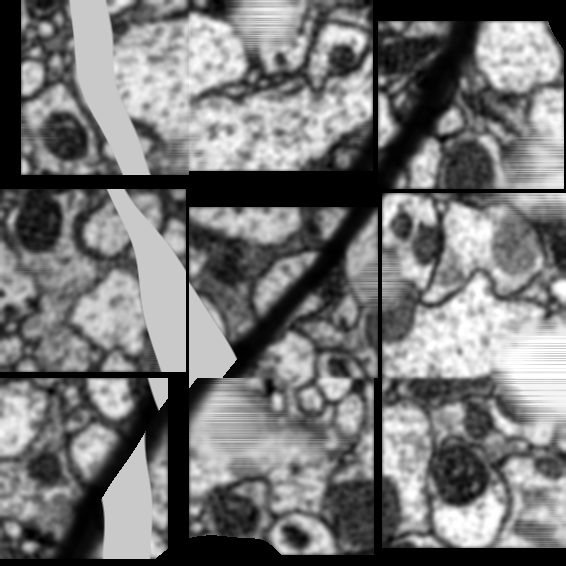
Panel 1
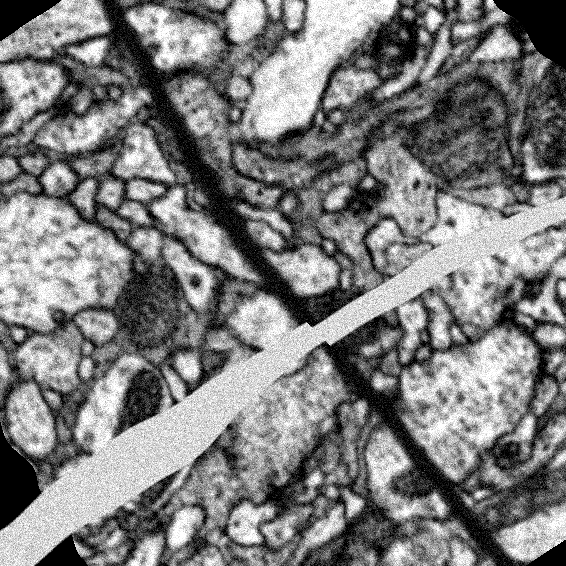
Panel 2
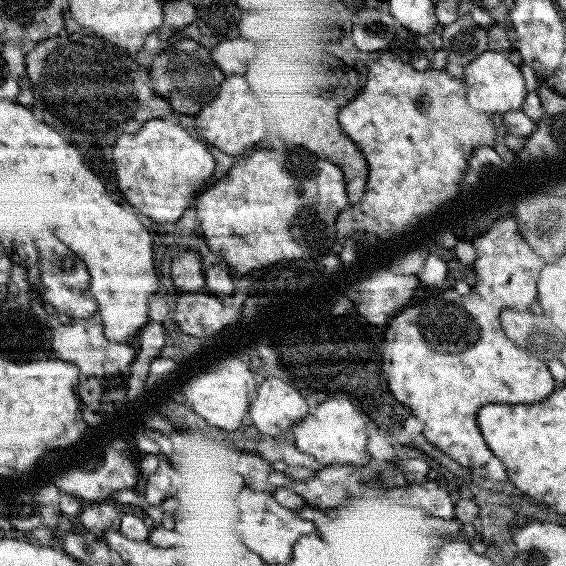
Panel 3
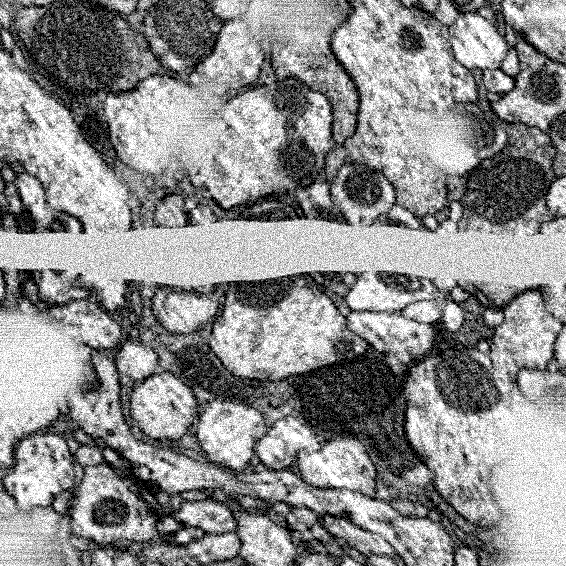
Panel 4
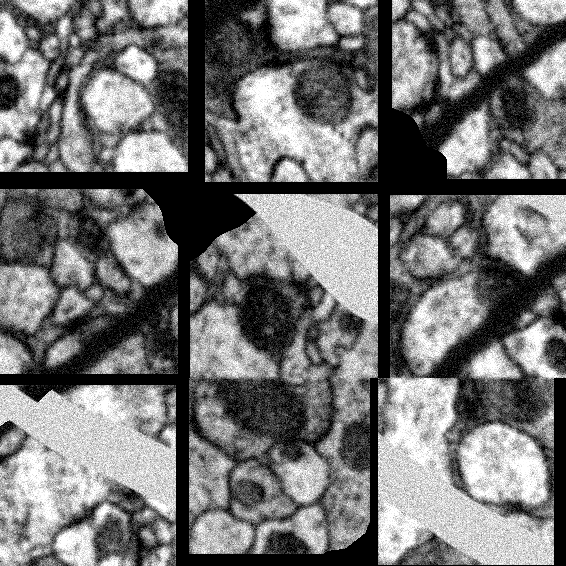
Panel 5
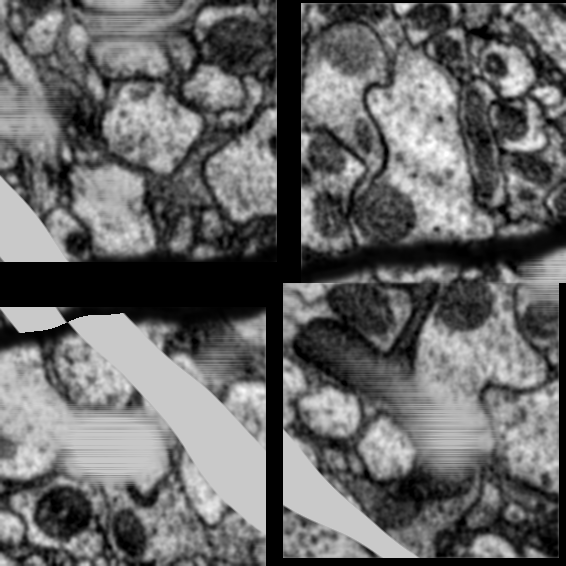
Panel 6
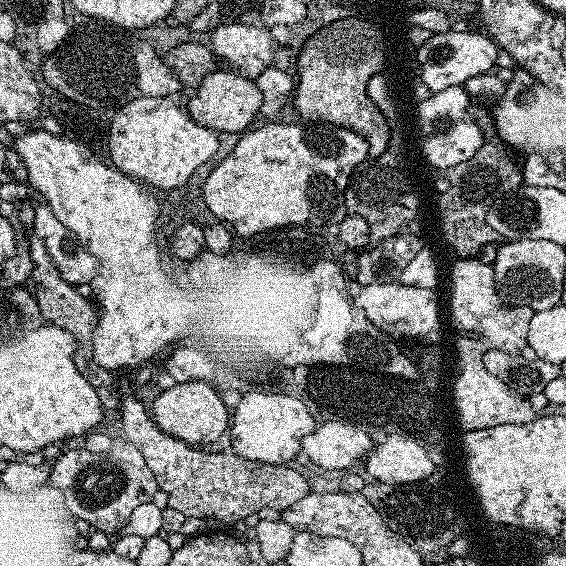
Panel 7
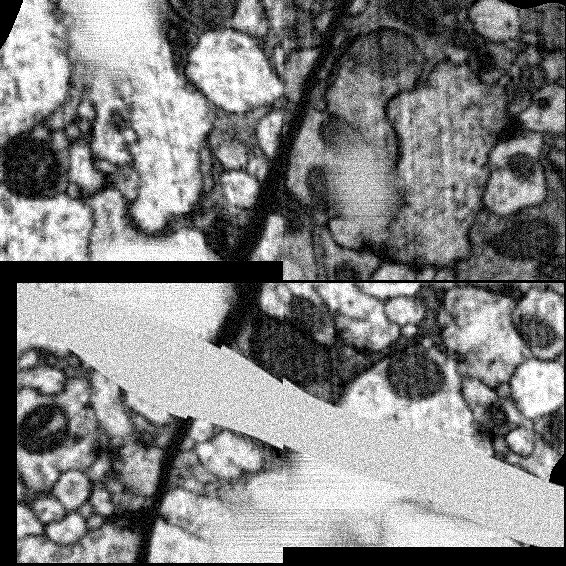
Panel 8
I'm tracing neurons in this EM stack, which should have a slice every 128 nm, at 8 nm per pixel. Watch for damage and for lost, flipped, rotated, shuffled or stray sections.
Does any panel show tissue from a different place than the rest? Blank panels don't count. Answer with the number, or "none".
2

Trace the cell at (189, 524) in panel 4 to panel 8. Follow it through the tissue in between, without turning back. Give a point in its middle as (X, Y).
(205, 517)

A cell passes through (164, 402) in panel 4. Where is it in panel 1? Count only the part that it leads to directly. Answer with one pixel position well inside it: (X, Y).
(113, 228)

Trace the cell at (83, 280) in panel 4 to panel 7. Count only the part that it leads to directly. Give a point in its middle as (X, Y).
(116, 216)

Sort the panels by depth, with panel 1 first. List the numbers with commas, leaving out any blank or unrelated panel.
1, 6, 7, 8, 5, 3, 4

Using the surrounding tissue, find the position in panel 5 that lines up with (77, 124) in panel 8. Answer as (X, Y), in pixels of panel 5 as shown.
(312, 306)

